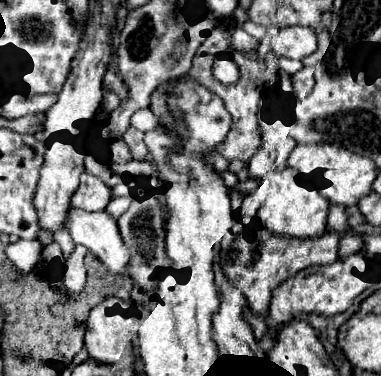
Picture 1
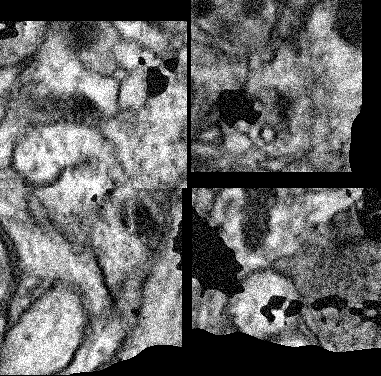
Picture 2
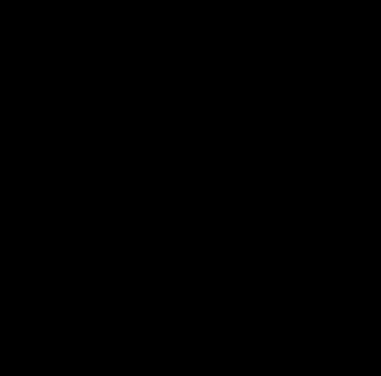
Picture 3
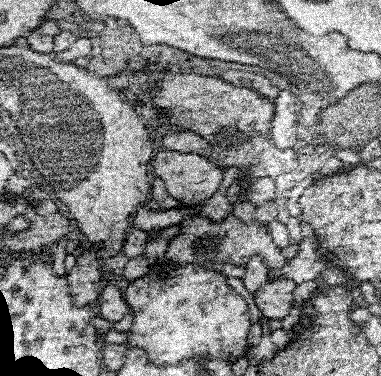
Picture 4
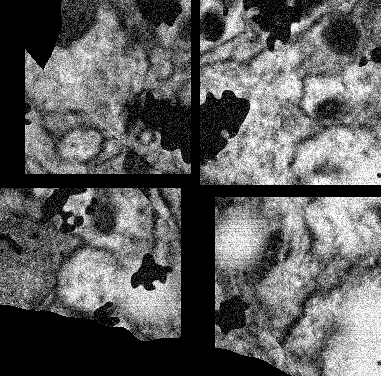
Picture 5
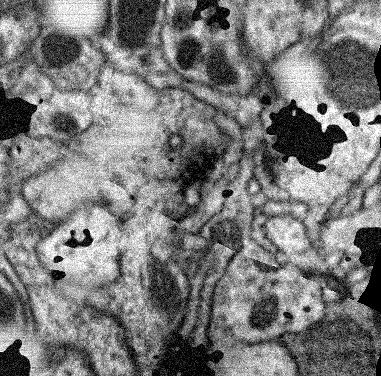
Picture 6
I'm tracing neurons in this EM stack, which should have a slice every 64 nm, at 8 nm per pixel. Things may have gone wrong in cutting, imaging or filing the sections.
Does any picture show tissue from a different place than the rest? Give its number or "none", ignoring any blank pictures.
4

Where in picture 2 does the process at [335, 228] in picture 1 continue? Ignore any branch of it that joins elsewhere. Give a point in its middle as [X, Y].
[6, 203]

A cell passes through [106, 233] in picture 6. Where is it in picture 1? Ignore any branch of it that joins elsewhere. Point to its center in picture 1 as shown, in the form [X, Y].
[292, 210]

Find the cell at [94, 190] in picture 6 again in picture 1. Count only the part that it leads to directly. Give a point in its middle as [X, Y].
[342, 178]

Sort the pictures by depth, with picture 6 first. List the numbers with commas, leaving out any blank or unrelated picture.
6, 5, 2, 1

